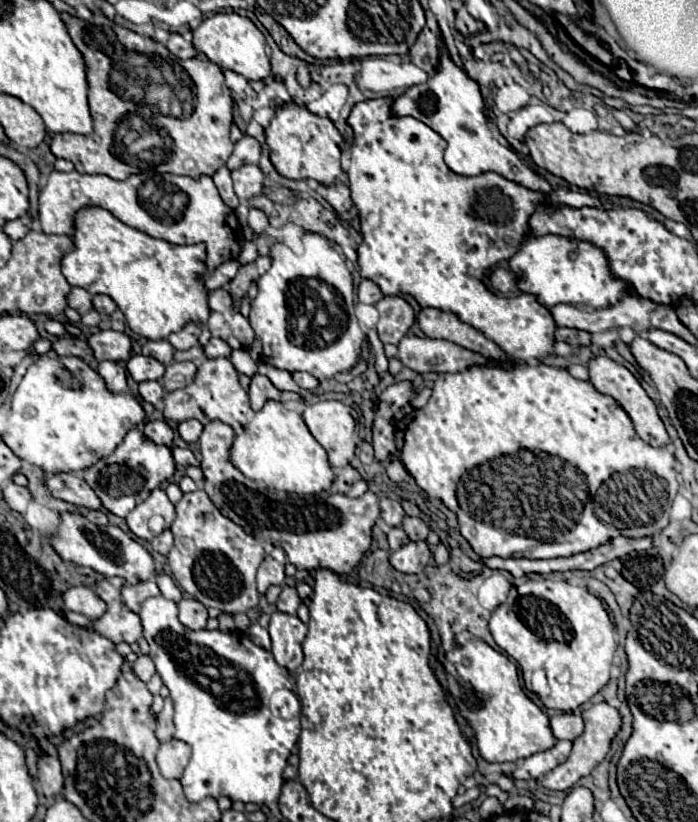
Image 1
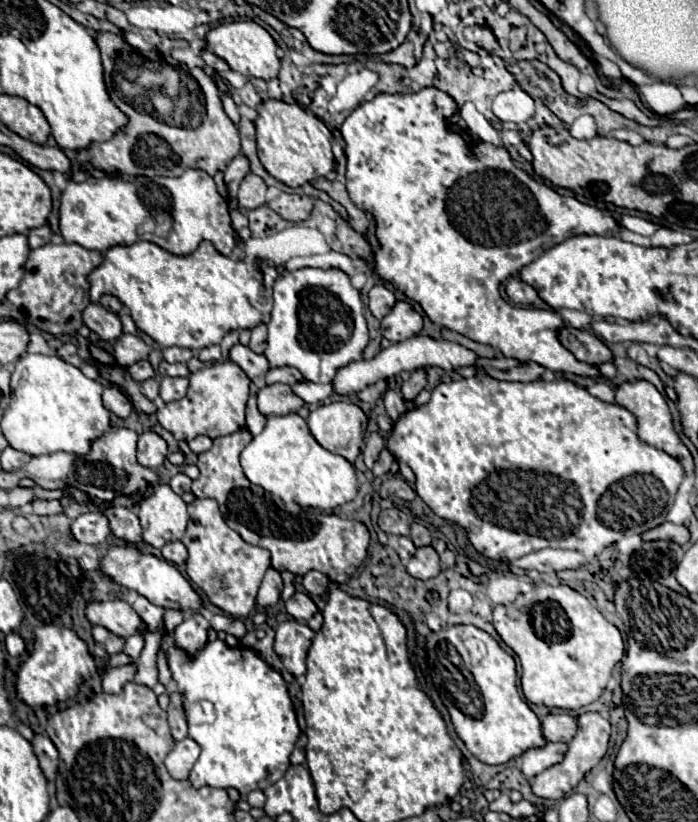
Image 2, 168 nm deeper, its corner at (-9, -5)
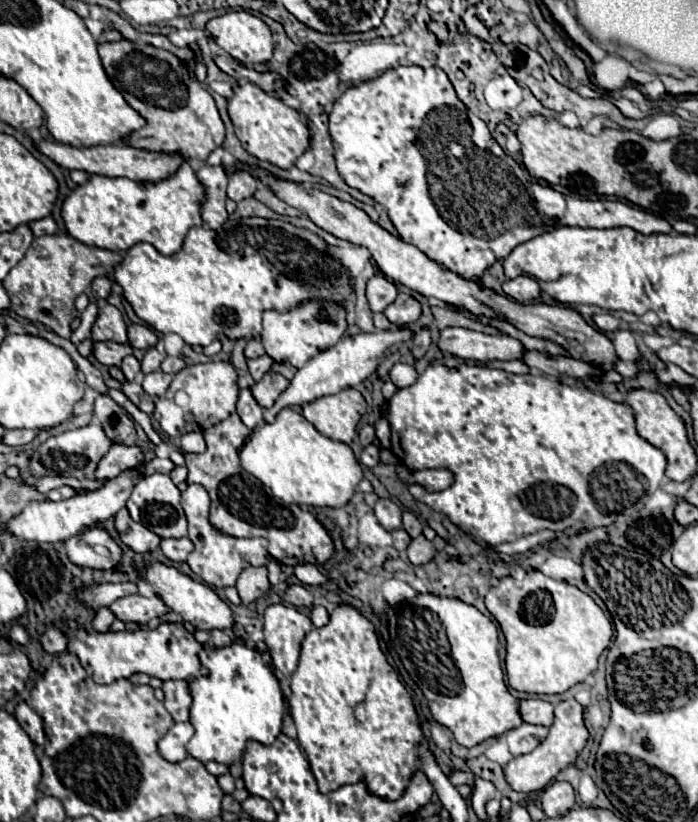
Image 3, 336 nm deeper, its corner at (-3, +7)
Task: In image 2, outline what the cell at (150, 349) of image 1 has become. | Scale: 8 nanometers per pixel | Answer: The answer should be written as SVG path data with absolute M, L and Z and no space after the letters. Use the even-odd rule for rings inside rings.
M161 360L161 364L159 364L159 374L161 374L161 376L189 376L191 372L187 370L185 364L167 364L165 360Z

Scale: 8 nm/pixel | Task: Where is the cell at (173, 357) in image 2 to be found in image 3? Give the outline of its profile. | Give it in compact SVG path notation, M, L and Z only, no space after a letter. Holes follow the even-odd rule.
M159 342L155 348L149 348L149 350L145 352L143 360L141 360L141 372L143 372L143 374L149 374L149 372L159 370L159 364L163 362L165 356L167 356L167 354L165 354L161 342Z

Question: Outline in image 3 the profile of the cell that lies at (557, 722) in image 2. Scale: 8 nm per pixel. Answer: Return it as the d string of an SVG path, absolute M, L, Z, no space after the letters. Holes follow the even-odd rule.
M529 698L529 700L519 700L519 714L523 722L527 724L541 724L541 726L551 726L553 722L553 704L539 700L539 698Z

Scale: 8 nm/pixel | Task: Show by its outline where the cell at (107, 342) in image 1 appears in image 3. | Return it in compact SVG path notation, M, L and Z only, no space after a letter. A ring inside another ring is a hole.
M131 324L129 326L129 344L133 348L147 350L147 348L153 348L157 342L159 342L159 338L151 328L147 328L143 324Z

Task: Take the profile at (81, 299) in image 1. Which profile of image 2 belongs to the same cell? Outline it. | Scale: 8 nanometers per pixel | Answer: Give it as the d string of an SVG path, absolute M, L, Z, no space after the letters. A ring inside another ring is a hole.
M89 304L83 310L83 322L97 332L101 338L105 338L107 342L113 342L121 336L121 320L115 312L105 310L101 304Z

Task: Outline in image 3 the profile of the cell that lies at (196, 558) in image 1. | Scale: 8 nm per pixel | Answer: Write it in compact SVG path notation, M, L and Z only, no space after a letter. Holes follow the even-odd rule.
M201 484L187 486L187 490L181 494L181 506L183 506L187 520L189 520L189 538L195 544L195 550L189 554L187 564L207 584L213 584L217 588L235 586L235 580L243 568L263 566L269 562L265 538L233 538L233 536L221 534L217 528L211 526L211 522L209 522L209 494Z

